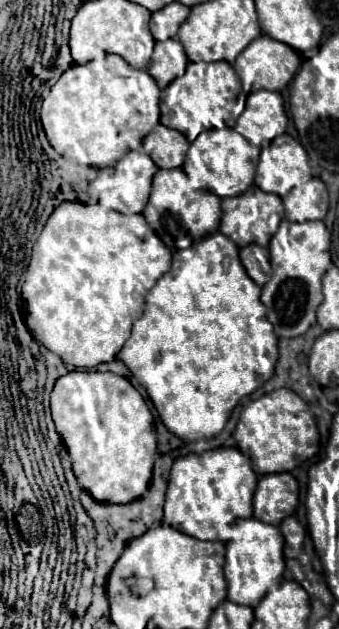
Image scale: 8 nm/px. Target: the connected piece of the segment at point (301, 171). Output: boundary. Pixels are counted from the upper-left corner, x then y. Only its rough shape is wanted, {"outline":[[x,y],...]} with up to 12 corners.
{"outline":[[284,133],[262,149],[254,183],[284,197],[312,173]]}

